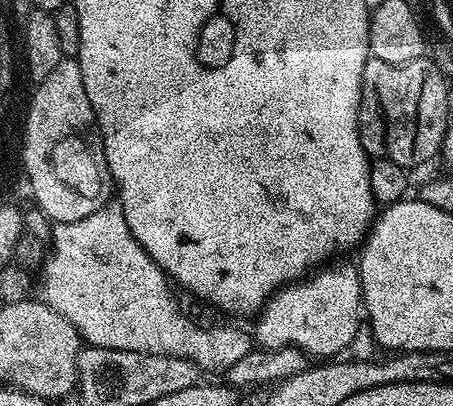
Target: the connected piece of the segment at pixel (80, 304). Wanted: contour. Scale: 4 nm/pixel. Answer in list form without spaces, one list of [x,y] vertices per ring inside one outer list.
[[[109,201],[98,213],[82,217],[82,221],[57,223],[52,228],[50,254],[44,263],[44,272],[40,275],[38,298],[54,313],[66,317],[76,327],[81,340],[89,347],[105,347],[134,353],[154,353],[182,357],[190,361],[201,372],[220,371],[226,373],[241,357],[246,357],[254,349],[254,339],[240,327],[216,327],[207,331],[196,323],[191,323],[180,312],[176,299],[172,296],[173,284],[167,275],[152,260],[150,253],[130,233],[122,205],[118,201]]]

